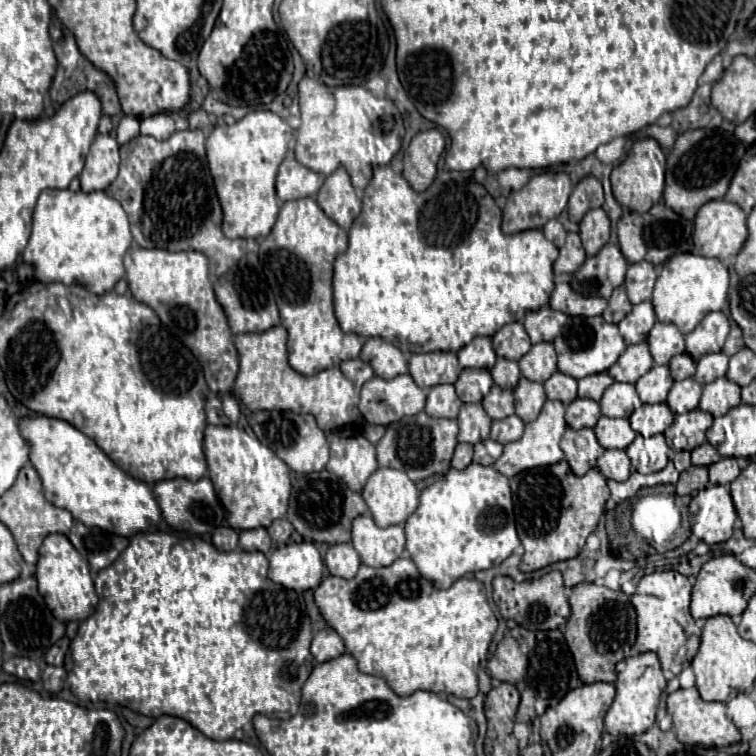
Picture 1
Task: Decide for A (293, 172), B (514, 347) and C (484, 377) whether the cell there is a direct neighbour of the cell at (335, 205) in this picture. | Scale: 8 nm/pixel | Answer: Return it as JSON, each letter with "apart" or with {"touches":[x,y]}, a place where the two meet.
{"A":{"touches":[321,186]},"B":"apart","C":"apart"}

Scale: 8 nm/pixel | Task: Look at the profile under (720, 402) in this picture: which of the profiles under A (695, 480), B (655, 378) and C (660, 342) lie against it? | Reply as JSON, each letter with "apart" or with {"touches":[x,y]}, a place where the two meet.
{"A":"apart","B":"apart","C":"apart"}

